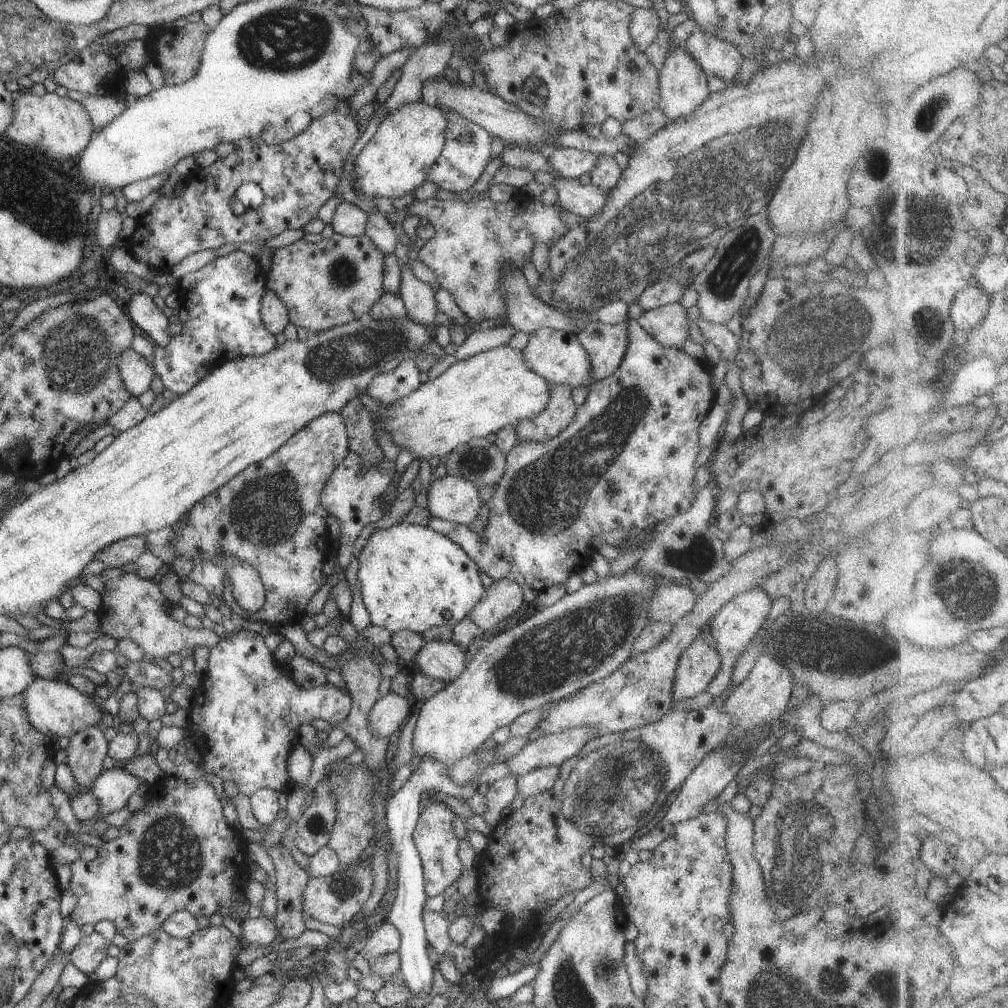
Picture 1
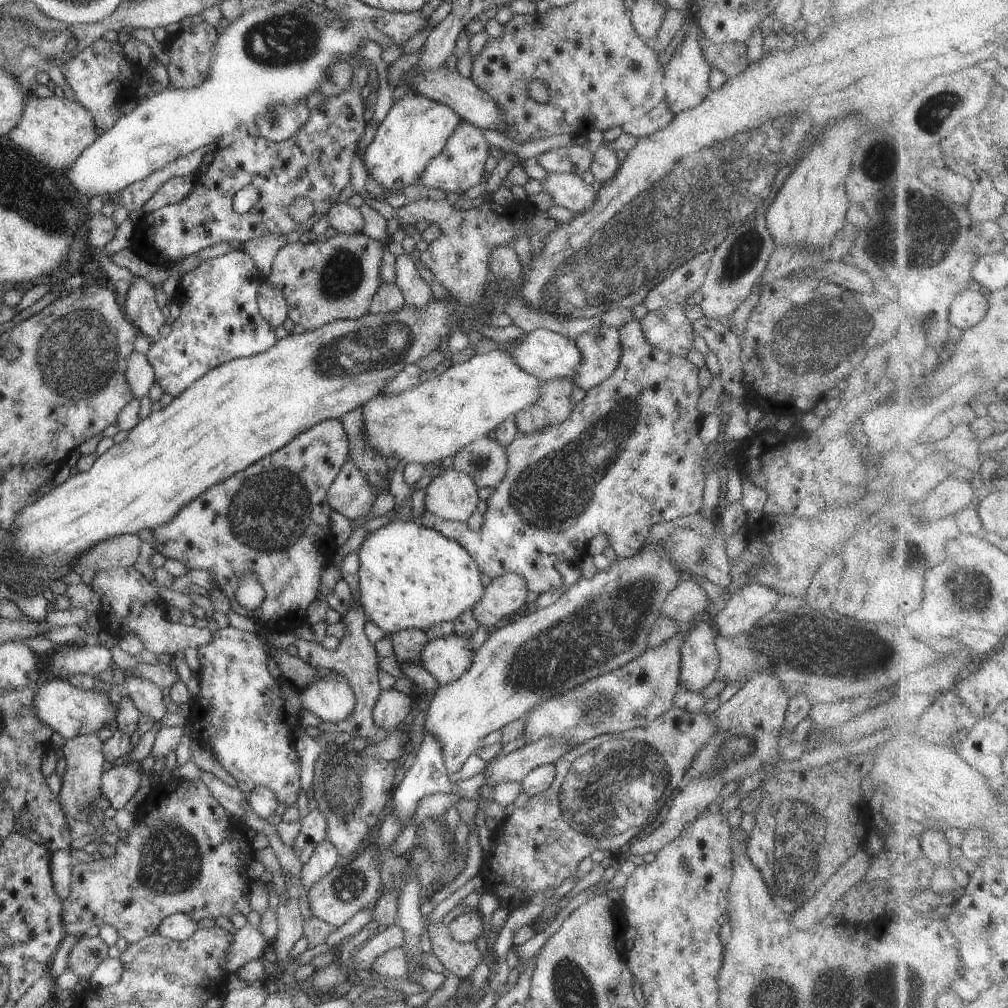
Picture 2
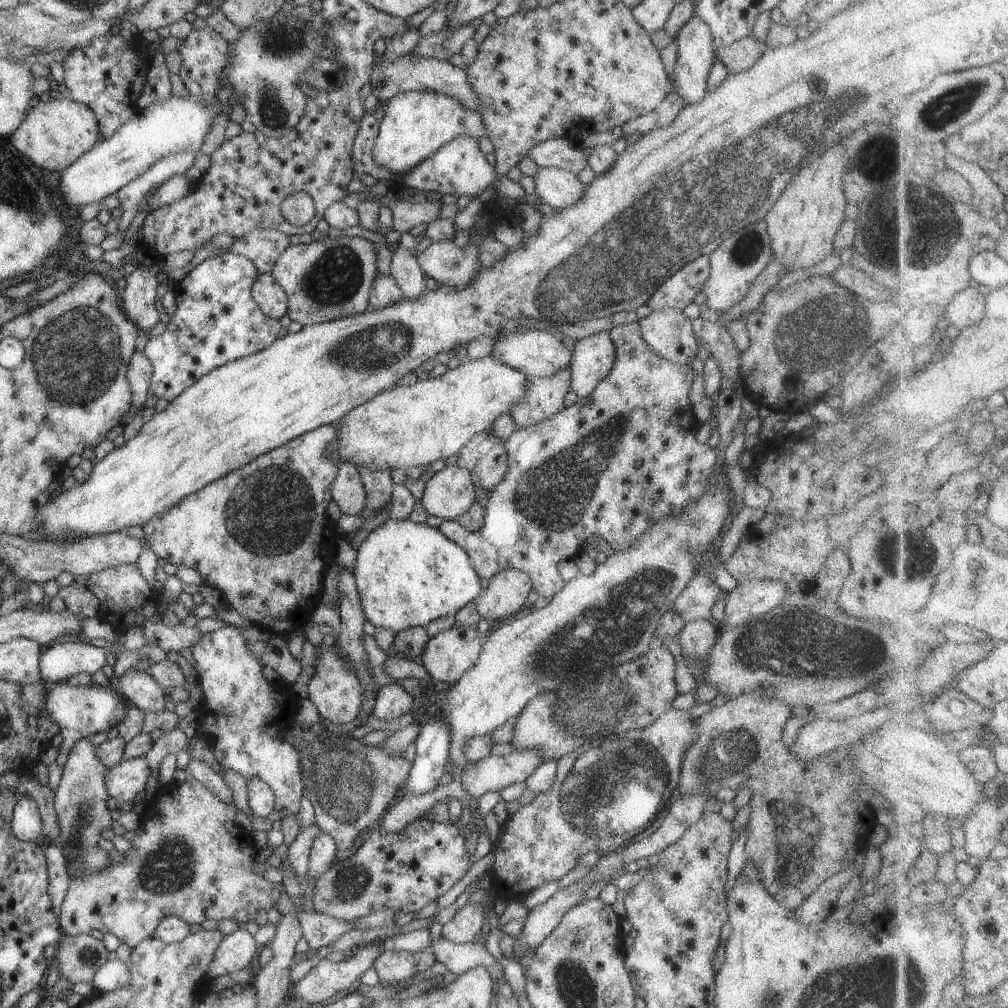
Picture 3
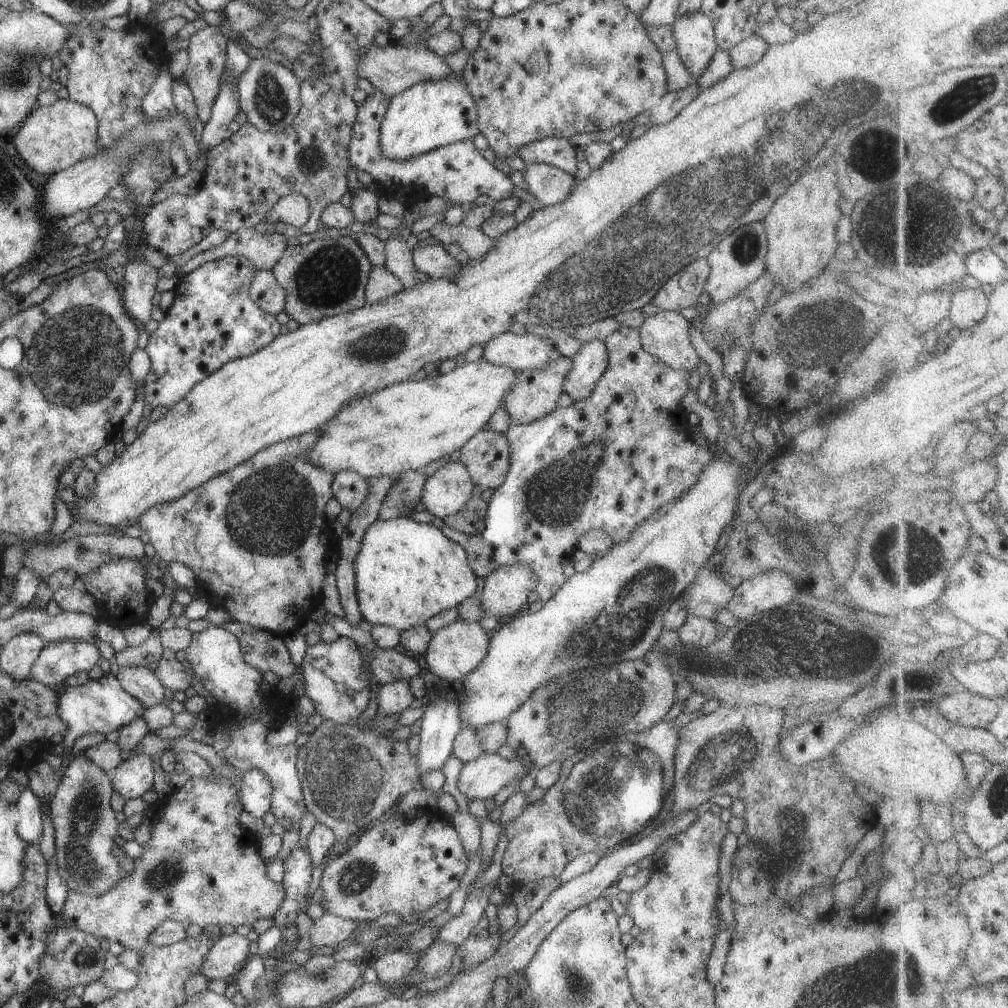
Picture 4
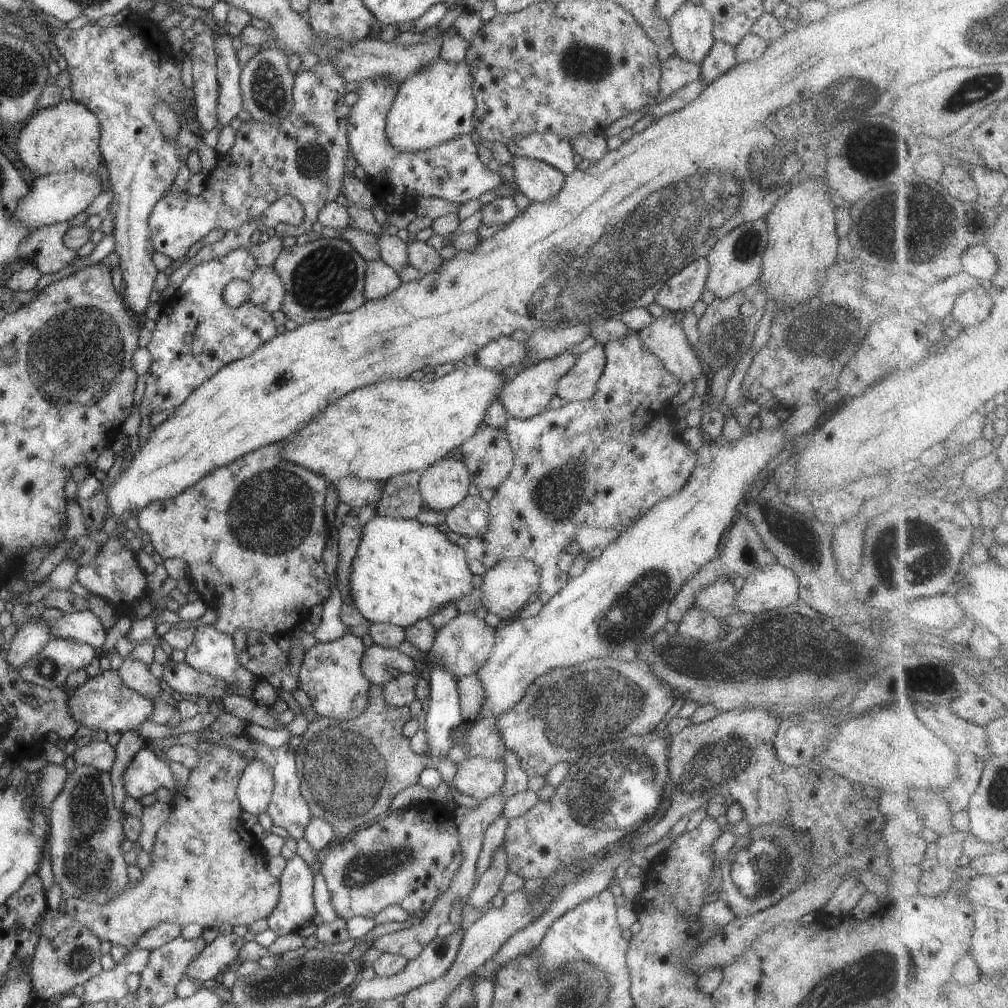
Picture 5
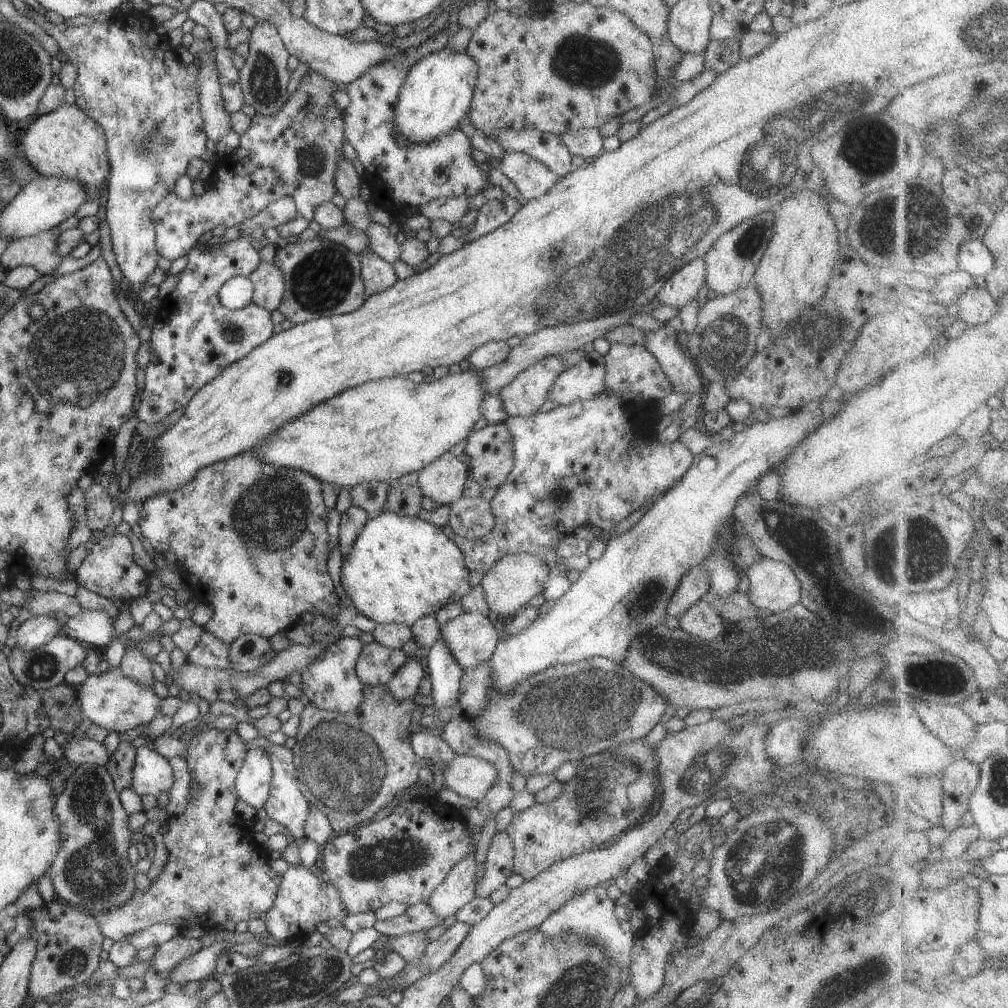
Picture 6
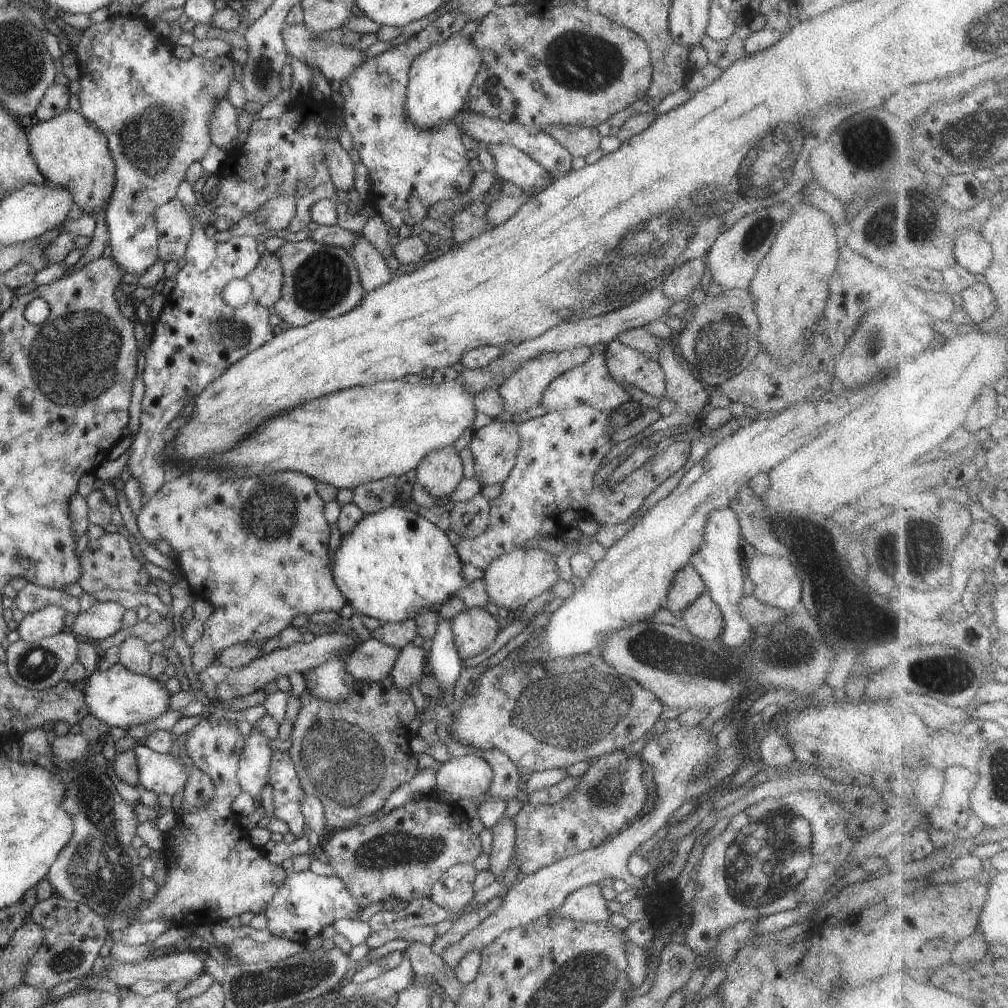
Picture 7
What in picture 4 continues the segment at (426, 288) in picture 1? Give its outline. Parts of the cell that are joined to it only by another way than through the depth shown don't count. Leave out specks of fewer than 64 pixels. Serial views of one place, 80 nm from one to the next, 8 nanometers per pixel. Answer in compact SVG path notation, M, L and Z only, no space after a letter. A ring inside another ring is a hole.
M391 236L385 241L385 251L386 268L402 281L404 289L420 283L416 277L418 270L413 264L413 250L404 239L400 236Z

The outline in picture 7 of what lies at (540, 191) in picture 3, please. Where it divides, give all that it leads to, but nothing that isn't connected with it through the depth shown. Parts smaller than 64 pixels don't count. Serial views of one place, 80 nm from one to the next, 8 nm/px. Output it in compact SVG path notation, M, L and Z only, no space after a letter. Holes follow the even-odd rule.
M508 143L488 145L488 151L496 163L495 172L502 182L513 182L529 196L539 193L552 182L550 172L519 148Z

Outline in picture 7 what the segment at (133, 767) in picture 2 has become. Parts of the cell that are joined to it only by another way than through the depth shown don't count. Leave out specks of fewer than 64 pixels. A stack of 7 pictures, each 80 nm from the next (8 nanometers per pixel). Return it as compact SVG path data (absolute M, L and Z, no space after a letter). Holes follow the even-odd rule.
M142 741L135 748L137 754L137 765L139 770L139 786L140 791L152 790L156 794L166 792L166 794L176 795L182 793L185 789L186 778L188 778L188 768L179 757L173 756L171 753L157 753Z

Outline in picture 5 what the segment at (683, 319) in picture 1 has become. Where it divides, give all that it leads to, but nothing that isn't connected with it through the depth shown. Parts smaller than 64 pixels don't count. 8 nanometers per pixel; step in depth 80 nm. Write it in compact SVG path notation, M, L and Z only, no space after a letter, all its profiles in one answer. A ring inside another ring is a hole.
M674 314L654 318L638 332L646 351L660 358L666 369L672 372L684 385L697 380L705 366L696 355L695 348L688 340L682 324Z

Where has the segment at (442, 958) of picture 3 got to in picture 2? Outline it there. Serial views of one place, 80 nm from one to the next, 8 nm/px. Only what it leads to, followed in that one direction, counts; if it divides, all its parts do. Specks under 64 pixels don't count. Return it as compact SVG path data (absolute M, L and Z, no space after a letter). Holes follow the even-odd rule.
M442 922L430 924L426 929L432 943L430 952L440 959L446 970L453 972L458 978L470 977L474 968L484 960L491 970L493 964L490 963L490 954L483 956L475 942L459 945Z

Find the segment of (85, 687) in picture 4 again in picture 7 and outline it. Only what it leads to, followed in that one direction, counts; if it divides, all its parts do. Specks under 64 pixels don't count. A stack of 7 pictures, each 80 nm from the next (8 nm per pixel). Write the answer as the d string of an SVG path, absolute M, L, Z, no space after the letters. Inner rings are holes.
M120 663L112 665L106 671L96 668L88 677L83 691L90 714L94 714L110 727L118 726L123 729L133 724L146 724L158 718L169 710L171 697L164 683L152 679L149 675L133 673Z

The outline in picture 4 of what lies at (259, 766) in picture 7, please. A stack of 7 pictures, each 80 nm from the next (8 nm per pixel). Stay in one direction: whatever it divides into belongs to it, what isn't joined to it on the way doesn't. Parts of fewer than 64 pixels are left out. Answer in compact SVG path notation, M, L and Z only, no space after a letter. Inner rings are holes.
M252 768L244 773L242 778L242 788L239 796L243 808L248 811L254 818L264 818L268 812L272 811L273 788L268 776Z

